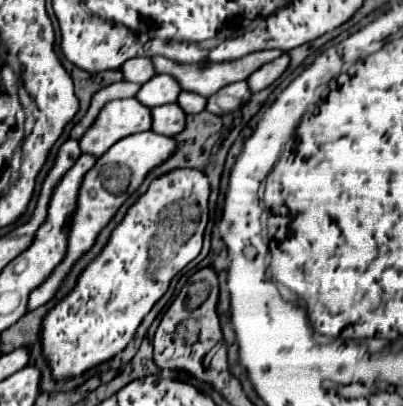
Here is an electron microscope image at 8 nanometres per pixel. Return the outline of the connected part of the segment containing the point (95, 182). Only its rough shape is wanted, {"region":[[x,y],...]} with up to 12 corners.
{"region":[[142,131],[116,141],[84,173],[66,255],[28,309],[50,301],[72,263],[174,153],[174,139]]}

